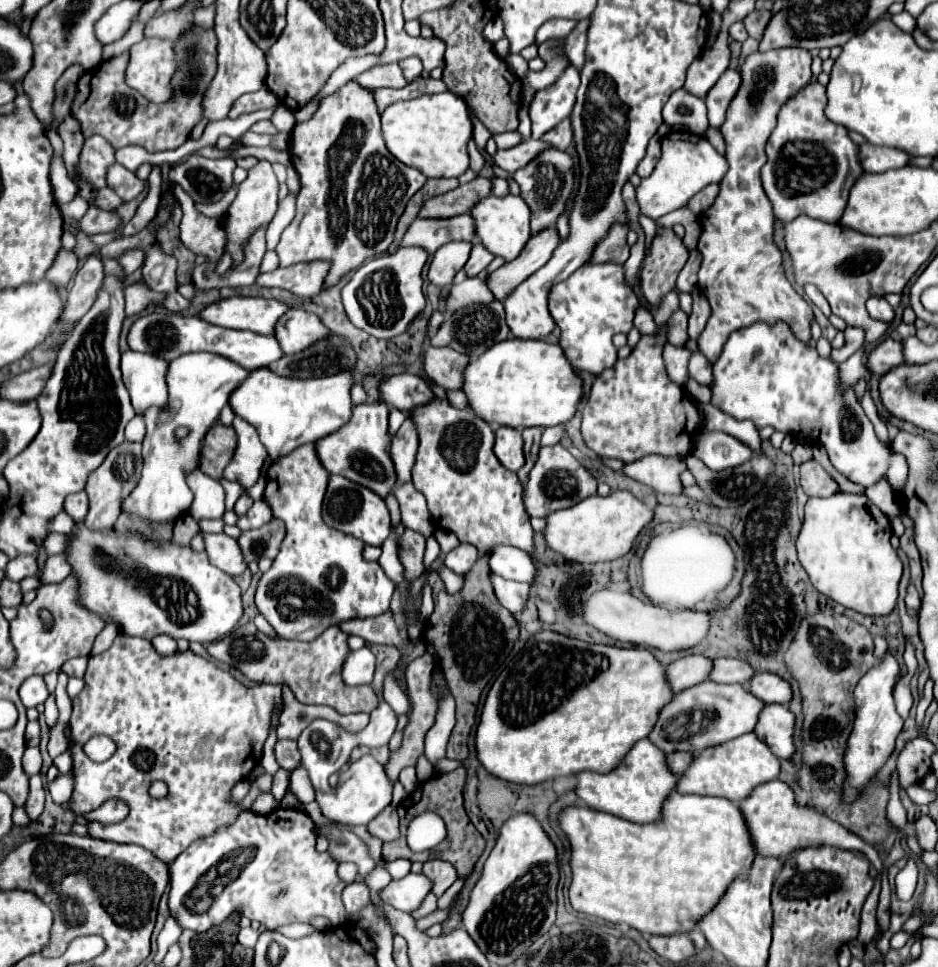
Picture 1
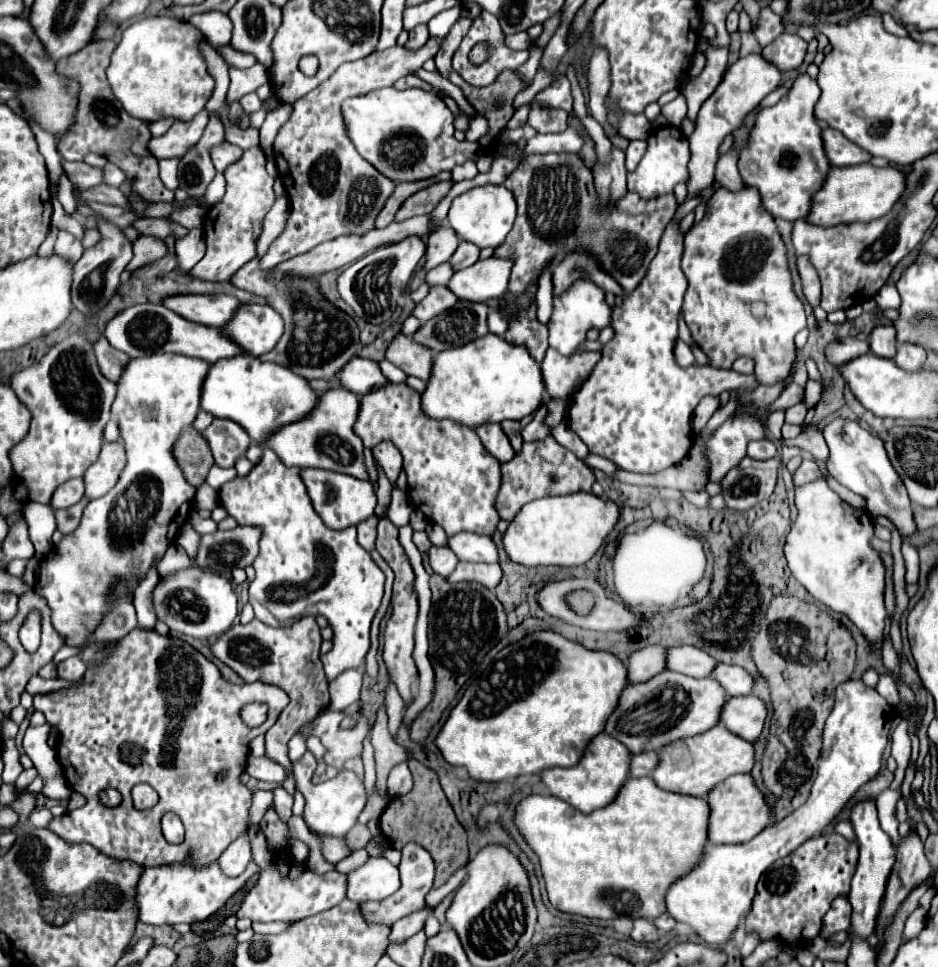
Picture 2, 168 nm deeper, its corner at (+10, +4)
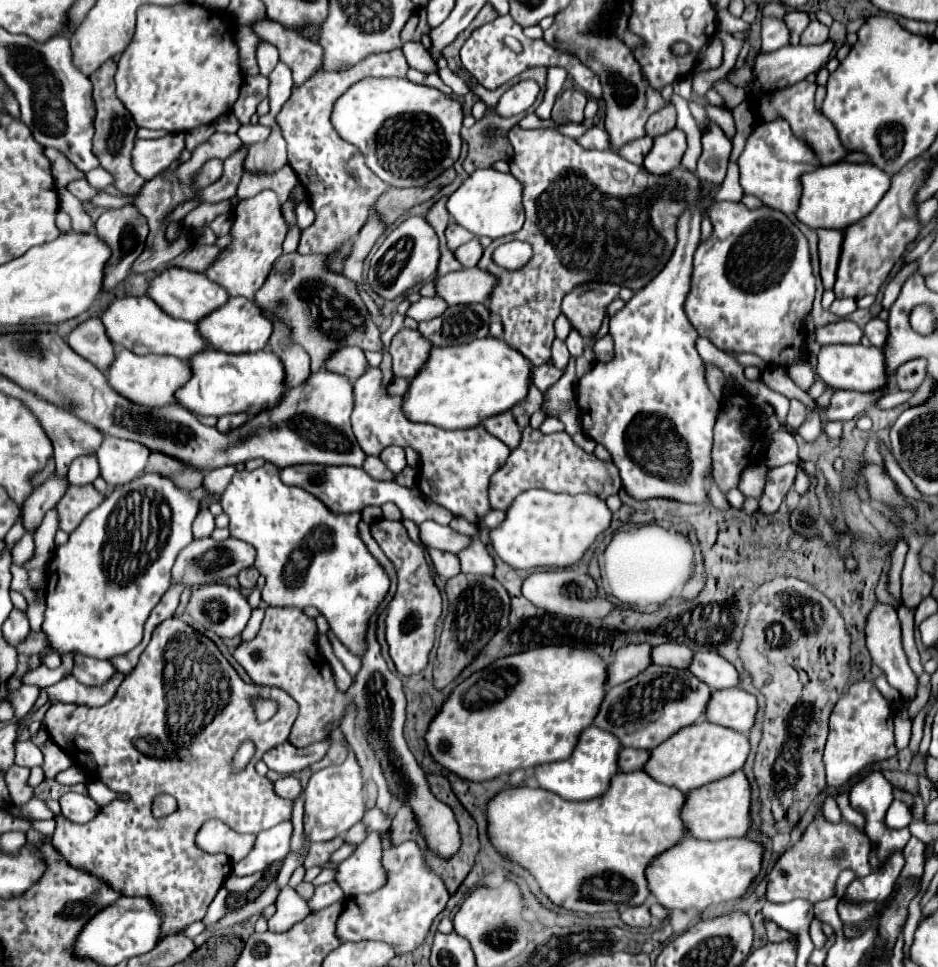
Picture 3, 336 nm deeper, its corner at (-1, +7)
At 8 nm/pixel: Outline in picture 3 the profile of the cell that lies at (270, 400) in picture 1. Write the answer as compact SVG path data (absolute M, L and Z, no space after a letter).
M209 348L209 352L199 352L193 356L193 360L189 360L189 368L193 368L193 376L189 378L189 384L183 384L177 390L177 402L193 414L219 418L225 414L247 412L249 416L255 416L257 412L275 406L285 394L283 364L267 350L227 354Z

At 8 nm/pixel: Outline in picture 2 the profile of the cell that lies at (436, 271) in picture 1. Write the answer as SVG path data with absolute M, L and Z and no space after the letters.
M448 223L440 225L434 233L430 233L430 237L426 241L424 271L430 271L430 269L446 263L458 249L458 243L460 243L460 239L456 237L454 229Z

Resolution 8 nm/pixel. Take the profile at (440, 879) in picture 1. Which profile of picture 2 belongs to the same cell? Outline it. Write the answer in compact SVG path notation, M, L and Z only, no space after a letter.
M408 843L408 845L402 849L402 861L400 861L398 869L400 869L402 887L400 887L394 895L386 897L384 901L378 901L378 903L374 901L374 903L362 903L362 905L360 905L360 909L362 909L362 913L364 913L364 917L366 917L368 921L384 923L384 925L394 925L398 919L402 919L402 917L406 917L406 915L410 915L410 913L414 913L414 911L418 911L418 909L422 909L422 907L426 905L424 897L426 897L426 893L428 893L428 891L432 889L432 885L434 885L434 861L432 861L432 857L426 853L426 849L422 849L422 847L416 845L416 843Z

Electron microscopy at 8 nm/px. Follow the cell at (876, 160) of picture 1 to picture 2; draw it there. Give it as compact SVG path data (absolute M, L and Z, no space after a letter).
M824 129L822 139L824 139L824 151L830 159L830 165L834 167L862 165L862 163L870 163L872 159L868 151L862 151L856 143L850 143L850 139L846 139L840 131Z

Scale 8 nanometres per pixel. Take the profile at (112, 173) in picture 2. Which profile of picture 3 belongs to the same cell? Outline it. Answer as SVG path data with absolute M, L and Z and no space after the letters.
M95 168L93 172L87 172L87 174L85 174L85 178L87 178L87 182L89 182L91 186L95 186L97 190L105 190L107 186L111 186L111 184L113 184L111 174L109 174L109 172L105 172L103 168Z

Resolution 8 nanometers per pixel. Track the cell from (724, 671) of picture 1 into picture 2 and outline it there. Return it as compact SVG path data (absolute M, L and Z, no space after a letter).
M672 647L668 649L668 669L670 671L678 671L690 677L710 677L714 673L714 665L718 665L718 661L712 655L706 655L706 651L698 649L698 647Z

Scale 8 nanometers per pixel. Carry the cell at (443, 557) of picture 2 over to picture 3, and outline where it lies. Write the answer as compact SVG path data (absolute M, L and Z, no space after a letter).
M429 550L429 558L433 562L433 568L435 572L449 580L453 576L459 574L459 558L455 554L449 554L449 552L441 552L441 550Z

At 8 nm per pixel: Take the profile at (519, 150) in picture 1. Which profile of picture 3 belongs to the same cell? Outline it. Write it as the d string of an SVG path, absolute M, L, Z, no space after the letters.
M591 126L587 130L587 134L579 138L579 144L587 150L609 150L611 148L609 134L603 128L597 128L597 126Z

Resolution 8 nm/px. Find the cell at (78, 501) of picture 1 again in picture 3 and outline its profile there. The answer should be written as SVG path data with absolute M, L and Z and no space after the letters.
M95 454L89 456L79 456L71 462L71 468L67 472L67 478L71 484L83 486L83 484L91 484L95 478L99 476L99 464Z

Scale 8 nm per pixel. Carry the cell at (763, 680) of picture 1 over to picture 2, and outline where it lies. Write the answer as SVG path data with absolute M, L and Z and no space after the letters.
M720 663L714 669L716 679L722 683L722 687L728 691L728 695L750 695L752 687L754 687L754 677L742 669L742 667L734 667L734 665L724 665Z

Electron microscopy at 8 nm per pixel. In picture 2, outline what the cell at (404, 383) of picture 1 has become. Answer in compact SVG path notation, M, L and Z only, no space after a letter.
M354 357L340 373L340 383L348 391L362 397L366 395L366 391L374 391L374 387L382 387L382 383L388 383L388 379L384 377L376 361Z

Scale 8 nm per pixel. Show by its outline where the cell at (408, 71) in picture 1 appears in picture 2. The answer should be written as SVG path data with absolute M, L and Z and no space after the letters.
M418 25L416 29L410 31L410 37L408 37L408 41L404 43L404 49L416 51L418 47L422 47L422 43L426 43L426 39L428 39L428 29L426 29L426 25Z

